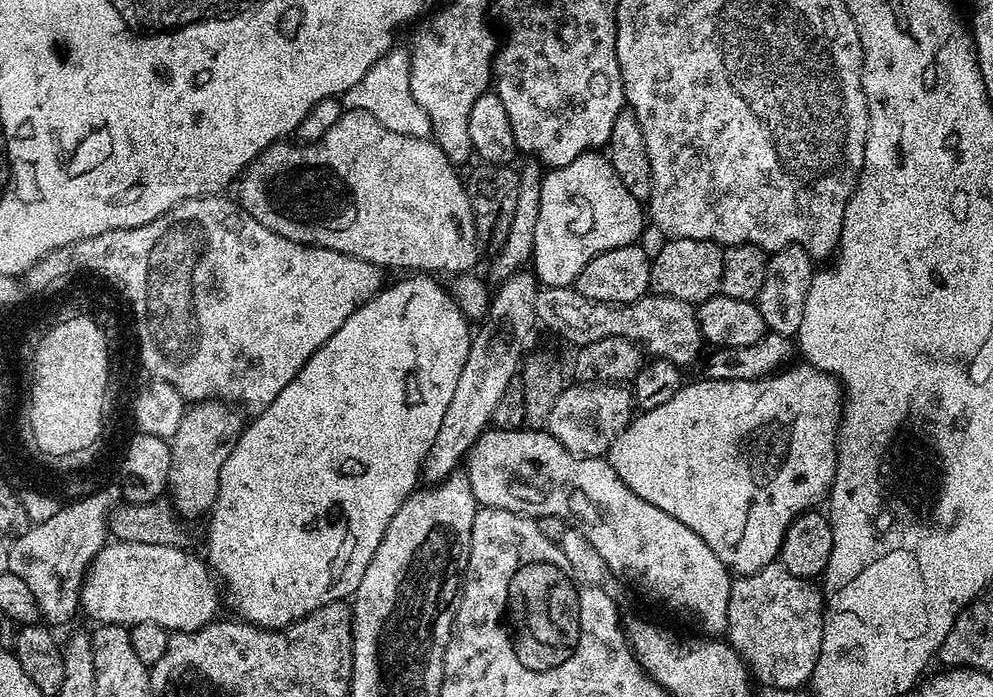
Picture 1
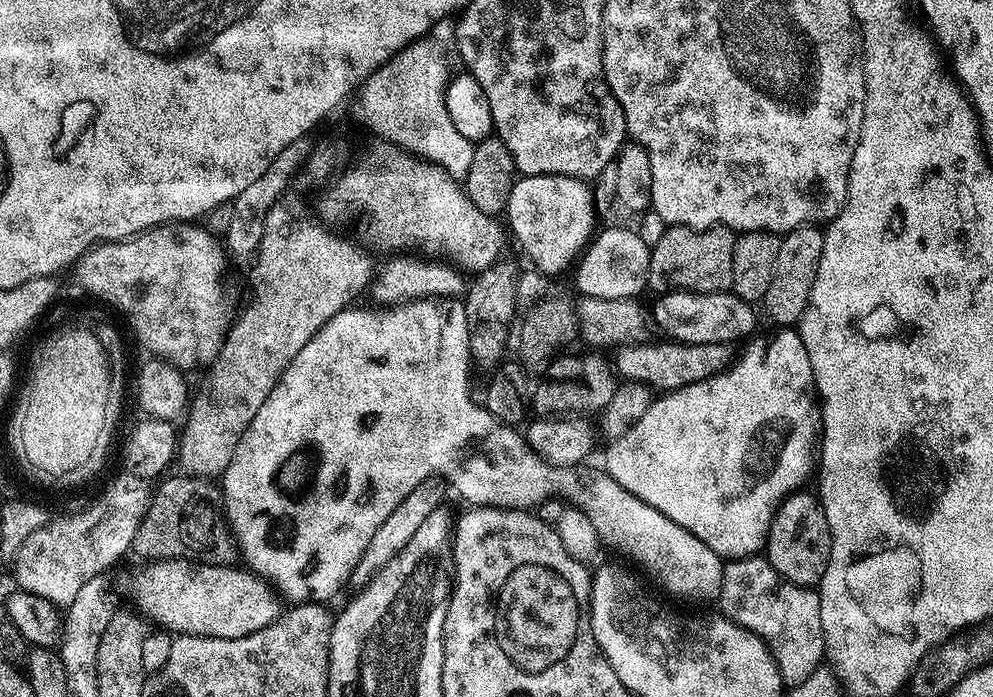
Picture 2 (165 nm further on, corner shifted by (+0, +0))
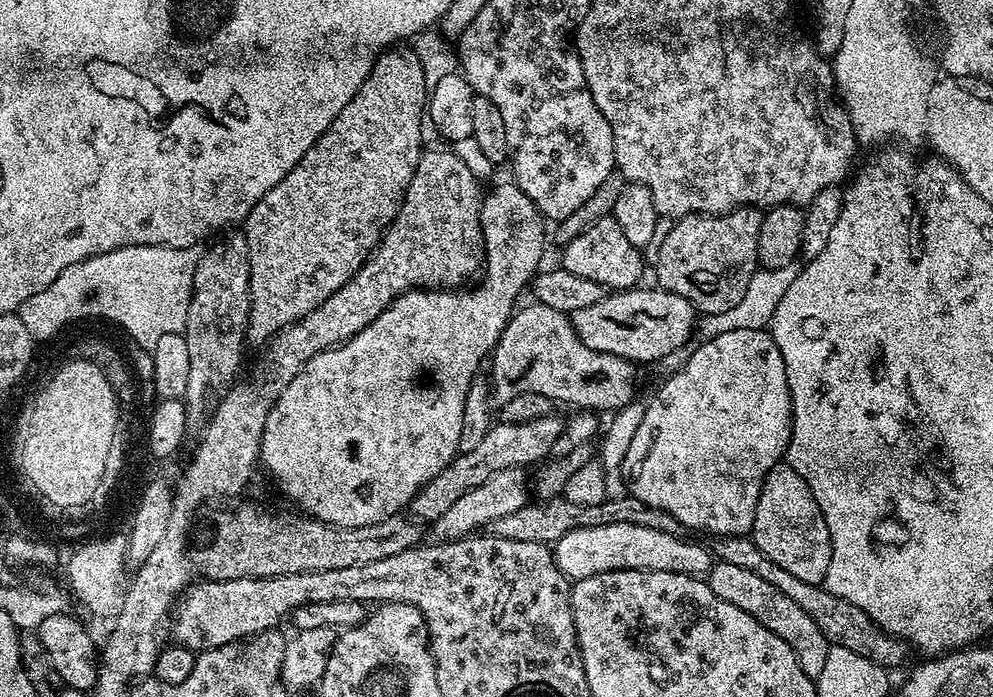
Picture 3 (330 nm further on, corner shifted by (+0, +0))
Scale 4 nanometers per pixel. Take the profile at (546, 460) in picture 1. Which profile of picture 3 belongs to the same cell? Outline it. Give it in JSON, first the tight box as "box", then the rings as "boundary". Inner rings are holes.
{"box":[259,182,545,528],"boundary":[[[515,182],[507,183],[508,184],[498,185],[489,196],[487,193],[487,195],[483,197],[480,205],[480,232],[482,233],[482,239],[484,241],[485,254],[482,265],[482,277],[484,276],[484,281],[482,281],[477,288],[472,288],[473,286],[465,287],[463,290],[429,290],[427,288],[417,288],[415,290],[404,292],[393,304],[389,304],[382,314],[378,314],[378,318],[374,318],[368,326],[363,328],[357,336],[352,336],[344,344],[334,348],[328,348],[322,354],[310,358],[310,362],[306,362],[306,366],[302,366],[302,370],[294,378],[294,382],[290,382],[290,386],[286,386],[286,390],[280,392],[279,398],[274,402],[274,406],[266,418],[266,426],[262,430],[259,463],[262,465],[262,468],[264,464],[265,470],[272,475],[273,482],[276,483],[298,507],[300,507],[297,509],[299,509],[301,513],[307,514],[309,517],[318,520],[323,520],[325,524],[333,524],[339,528],[353,528],[354,526],[370,526],[371,524],[377,524],[378,522],[382,522],[382,518],[390,518],[391,516],[397,515],[401,510],[407,509],[409,505],[411,505],[413,498],[418,494],[418,490],[422,490],[422,486],[426,486],[426,482],[430,482],[430,478],[434,478],[434,474],[438,474],[459,453],[459,434],[462,431],[463,406],[465,405],[467,390],[469,390],[472,380],[475,379],[481,371],[479,370],[480,359],[482,359],[484,355],[485,359],[485,357],[493,351],[494,347],[496,347],[496,343],[498,343],[501,334],[503,334],[503,330],[507,325],[508,320],[511,319],[514,309],[517,307],[518,301],[516,302],[516,295],[518,295],[523,288],[525,291],[525,289],[529,287],[532,277],[537,275],[538,269],[541,267],[541,265],[539,266],[540,259],[544,256],[545,217],[540,215],[540,212],[534,206],[532,199],[526,195]]]}

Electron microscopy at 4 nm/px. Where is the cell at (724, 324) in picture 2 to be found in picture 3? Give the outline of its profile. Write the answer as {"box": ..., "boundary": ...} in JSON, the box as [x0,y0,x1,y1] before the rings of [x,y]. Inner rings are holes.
{"box":[571,286,698,366],"boundary":[[[637,286],[635,288],[625,288],[623,290],[612,290],[609,291],[605,296],[602,297],[598,302],[594,302],[591,306],[585,306],[582,310],[574,310],[571,314],[571,321],[573,330],[577,332],[577,337],[586,344],[590,346],[591,350],[602,351],[606,354],[617,355],[618,358],[631,360],[637,365],[642,366],[642,364],[652,364],[655,362],[663,362],[666,357],[671,354],[674,350],[685,347],[689,342],[688,339],[694,336],[694,329],[698,324],[698,313],[692,304],[686,299],[682,298],[678,294],[673,292],[668,292],[665,288],[659,286],[651,286],[652,288],[644,288],[645,286]]]}

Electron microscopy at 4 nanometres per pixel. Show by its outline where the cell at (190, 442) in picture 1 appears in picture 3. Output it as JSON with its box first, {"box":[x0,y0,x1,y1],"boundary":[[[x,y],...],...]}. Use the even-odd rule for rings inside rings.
{"box":[242,46,430,346],"boundary":[[[393,46],[389,48],[376,59],[366,82],[362,82],[362,86],[358,86],[354,98],[350,98],[350,102],[346,102],[346,106],[342,106],[342,114],[338,114],[338,118],[334,118],[334,122],[330,122],[328,129],[316,139],[314,146],[310,146],[310,150],[306,150],[306,154],[302,154],[298,166],[294,166],[294,170],[290,170],[290,174],[286,174],[286,178],[282,178],[282,182],[278,182],[278,186],[271,188],[250,210],[250,214],[243,222],[242,231],[246,238],[248,265],[250,266],[247,339],[251,343],[253,340],[254,343],[260,344],[259,346],[267,345],[277,332],[288,327],[294,321],[302,319],[306,314],[310,314],[310,310],[322,306],[322,302],[326,302],[326,298],[330,298],[330,294],[342,290],[342,286],[350,278],[354,278],[354,274],[358,274],[358,270],[367,262],[376,245],[380,243],[384,231],[388,229],[389,222],[398,214],[400,204],[404,201],[404,196],[408,192],[410,178],[414,174],[414,170],[418,170],[420,153],[425,151],[424,128],[426,132],[426,109],[429,91],[430,83],[424,73],[423,64],[419,60],[419,54],[416,53],[415,47]]]}

